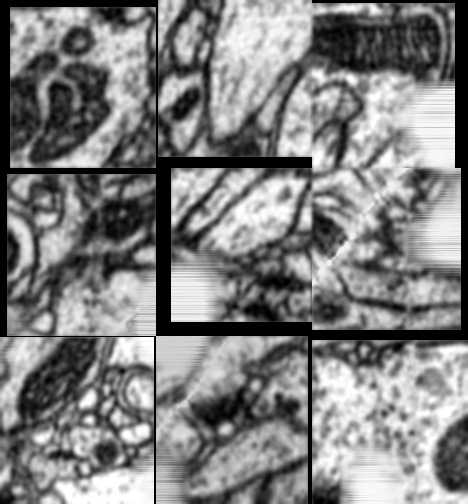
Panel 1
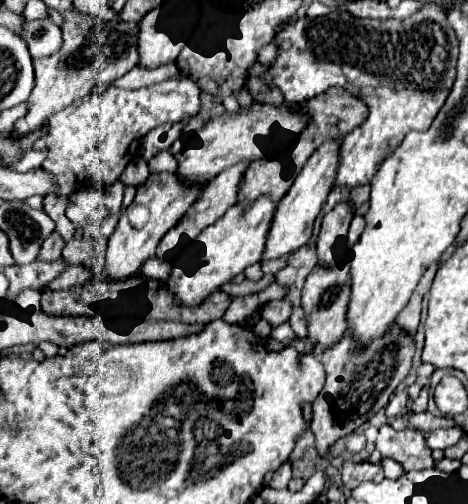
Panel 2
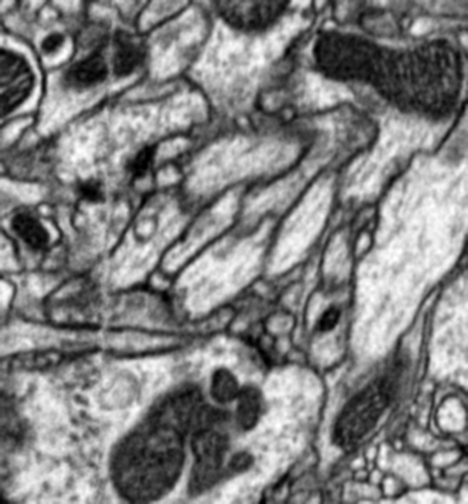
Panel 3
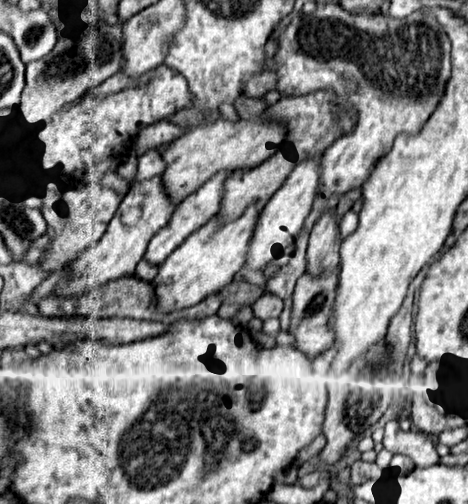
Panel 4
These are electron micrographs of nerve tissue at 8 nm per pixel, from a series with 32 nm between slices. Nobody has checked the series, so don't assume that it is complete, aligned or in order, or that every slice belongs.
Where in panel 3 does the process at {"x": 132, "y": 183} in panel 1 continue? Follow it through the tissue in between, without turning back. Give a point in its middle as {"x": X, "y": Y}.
{"x": 163, "y": 6}

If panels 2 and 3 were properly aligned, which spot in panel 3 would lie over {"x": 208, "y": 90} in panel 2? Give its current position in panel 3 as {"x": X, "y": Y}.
{"x": 218, "y": 104}

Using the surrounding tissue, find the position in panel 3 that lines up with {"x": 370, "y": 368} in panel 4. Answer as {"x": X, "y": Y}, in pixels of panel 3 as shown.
{"x": 379, "y": 385}

